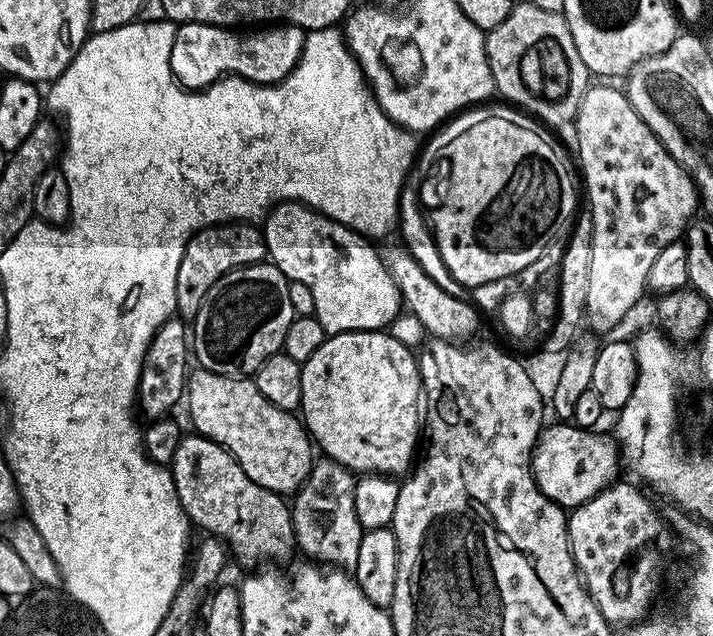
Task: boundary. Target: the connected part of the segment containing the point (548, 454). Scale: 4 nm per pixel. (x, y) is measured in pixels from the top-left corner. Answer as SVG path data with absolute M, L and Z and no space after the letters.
M572 422L554 424L553 428L548 426L541 431L536 449L532 451L532 477L546 498L568 510L577 498L589 500L617 479L618 445L611 435L599 436L599 431L577 428Z

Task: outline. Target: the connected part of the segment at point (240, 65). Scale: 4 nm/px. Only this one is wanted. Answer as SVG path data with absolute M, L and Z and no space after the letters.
M279 22L271 26L260 26L255 30L219 28L216 24L182 24L174 34L174 46L170 46L172 79L181 88L189 90L209 88L215 80L221 80L224 76L240 76L255 84L278 84L291 74L296 63L300 61L305 35L305 29Z

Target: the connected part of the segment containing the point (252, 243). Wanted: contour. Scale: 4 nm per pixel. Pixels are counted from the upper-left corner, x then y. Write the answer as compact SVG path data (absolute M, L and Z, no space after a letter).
M229 222L212 224L190 238L182 254L182 266L178 266L178 286L176 287L176 312L181 317L195 317L202 306L202 298L230 270L241 268L243 264L261 263L268 255L263 231L252 222Z

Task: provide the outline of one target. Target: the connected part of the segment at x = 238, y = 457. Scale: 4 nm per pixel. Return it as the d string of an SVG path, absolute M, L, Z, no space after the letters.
M193 371L186 385L187 404L188 416L196 427L193 429L222 445L258 486L292 494L304 483L314 463L314 441L301 417L274 406L258 390L255 379Z

